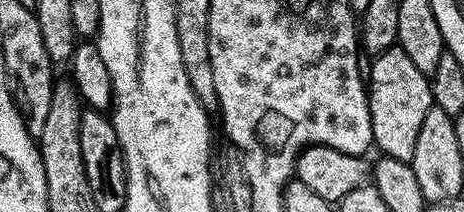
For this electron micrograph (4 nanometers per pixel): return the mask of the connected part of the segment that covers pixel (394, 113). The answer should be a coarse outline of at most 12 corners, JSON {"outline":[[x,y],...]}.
{"outline":[[397,46],[370,63],[374,147],[409,162],[433,107]]}

